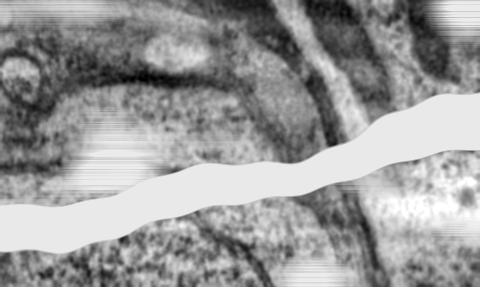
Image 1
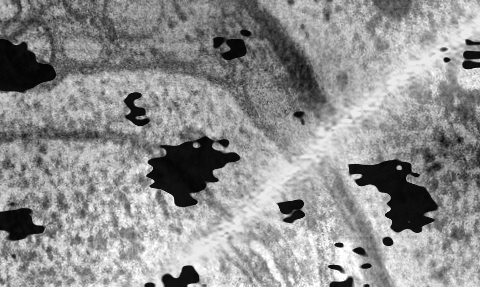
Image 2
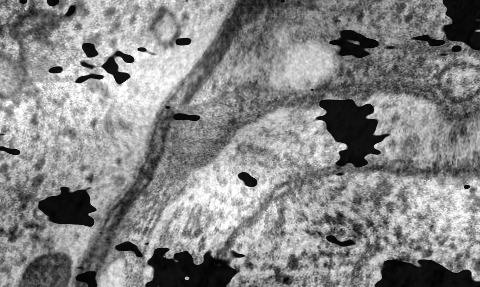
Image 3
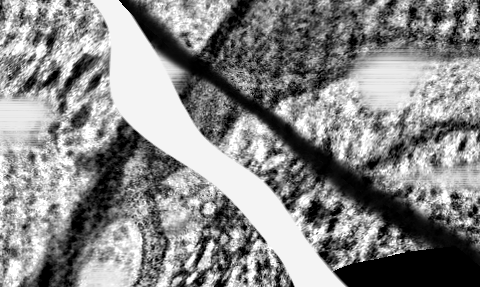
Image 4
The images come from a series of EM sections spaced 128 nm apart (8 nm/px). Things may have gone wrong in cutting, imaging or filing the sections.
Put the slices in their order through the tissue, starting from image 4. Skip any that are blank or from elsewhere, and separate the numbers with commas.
4, 2, 3, 1

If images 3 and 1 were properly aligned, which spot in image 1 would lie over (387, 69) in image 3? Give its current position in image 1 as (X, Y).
(92, 50)

